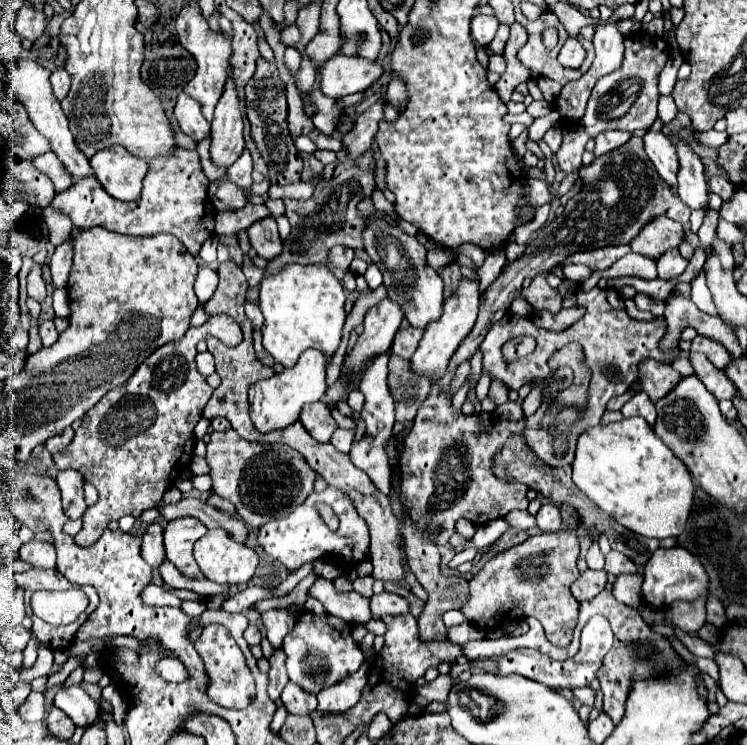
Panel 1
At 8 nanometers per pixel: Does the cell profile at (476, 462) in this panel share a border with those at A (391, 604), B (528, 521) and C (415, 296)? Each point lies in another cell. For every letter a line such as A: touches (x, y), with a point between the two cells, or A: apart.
A: apart
B: touches (513, 510)
C: apart

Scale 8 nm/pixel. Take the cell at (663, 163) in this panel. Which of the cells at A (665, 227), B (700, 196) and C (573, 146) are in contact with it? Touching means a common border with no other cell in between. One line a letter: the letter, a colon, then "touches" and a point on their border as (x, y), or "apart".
A: apart
B: touches (678, 166)
C: apart

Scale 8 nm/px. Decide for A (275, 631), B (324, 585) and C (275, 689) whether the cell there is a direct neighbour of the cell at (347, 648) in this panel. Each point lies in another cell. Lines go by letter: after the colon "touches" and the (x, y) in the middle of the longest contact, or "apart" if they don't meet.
A: touches (290, 630)
B: touches (339, 617)
C: touches (285, 662)

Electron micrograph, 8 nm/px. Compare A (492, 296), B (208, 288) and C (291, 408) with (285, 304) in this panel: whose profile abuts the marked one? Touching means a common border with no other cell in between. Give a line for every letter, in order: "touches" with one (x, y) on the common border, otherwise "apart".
A: apart
B: apart
C: touches (306, 350)

